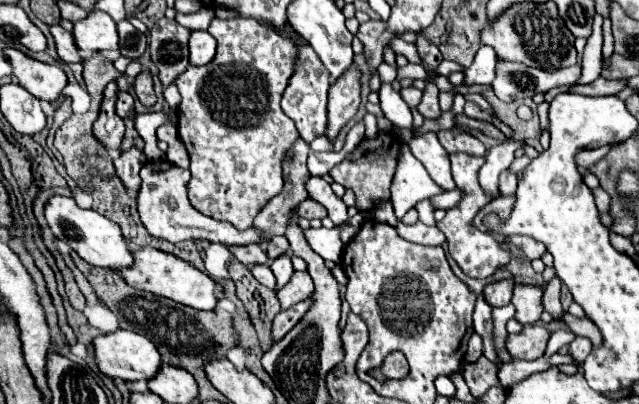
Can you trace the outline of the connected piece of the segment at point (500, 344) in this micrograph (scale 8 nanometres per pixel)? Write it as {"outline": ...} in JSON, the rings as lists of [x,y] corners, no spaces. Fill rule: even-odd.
{"outline":[[[512,303],[508,306],[500,306],[500,308],[492,308],[492,324],[494,324],[494,344],[496,344],[496,352],[498,356],[504,356],[504,364],[512,362],[510,352],[506,350],[506,324],[510,318],[514,318],[516,310]]]}

